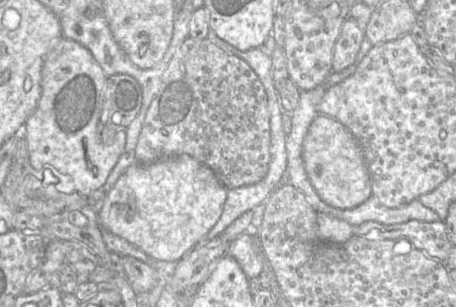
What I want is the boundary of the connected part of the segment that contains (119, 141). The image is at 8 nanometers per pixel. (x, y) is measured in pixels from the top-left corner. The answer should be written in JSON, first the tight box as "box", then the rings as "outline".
{"box":[22,36,126,196],"outline":[[[61,36],[55,40],[44,58],[41,70],[41,95],[35,110],[27,118],[22,131],[27,141],[28,160],[33,170],[51,170],[58,182],[57,190],[77,192],[83,196],[100,189],[124,151],[126,130],[120,130],[111,144],[104,144],[99,135],[103,91],[107,77],[92,53],[76,41]]]}

